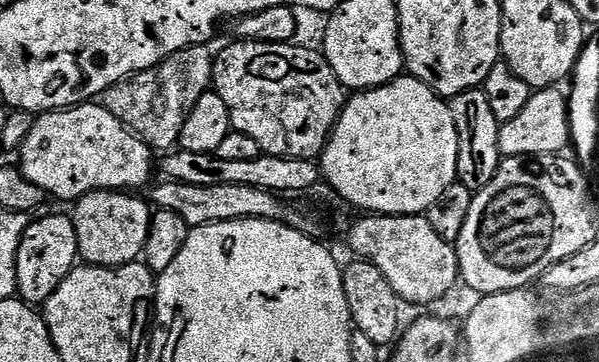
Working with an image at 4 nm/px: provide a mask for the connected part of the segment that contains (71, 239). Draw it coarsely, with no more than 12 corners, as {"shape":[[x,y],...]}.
{"shape":[[54,212],[17,248],[18,297],[36,308],[79,261],[75,223]]}

